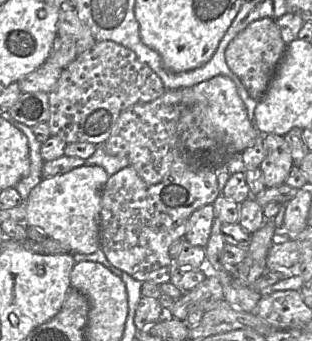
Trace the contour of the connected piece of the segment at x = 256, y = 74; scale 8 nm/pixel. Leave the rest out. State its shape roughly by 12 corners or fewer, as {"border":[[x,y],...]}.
{"border":[[276,19],[248,25],[227,65],[252,98],[268,89],[286,51]]}

